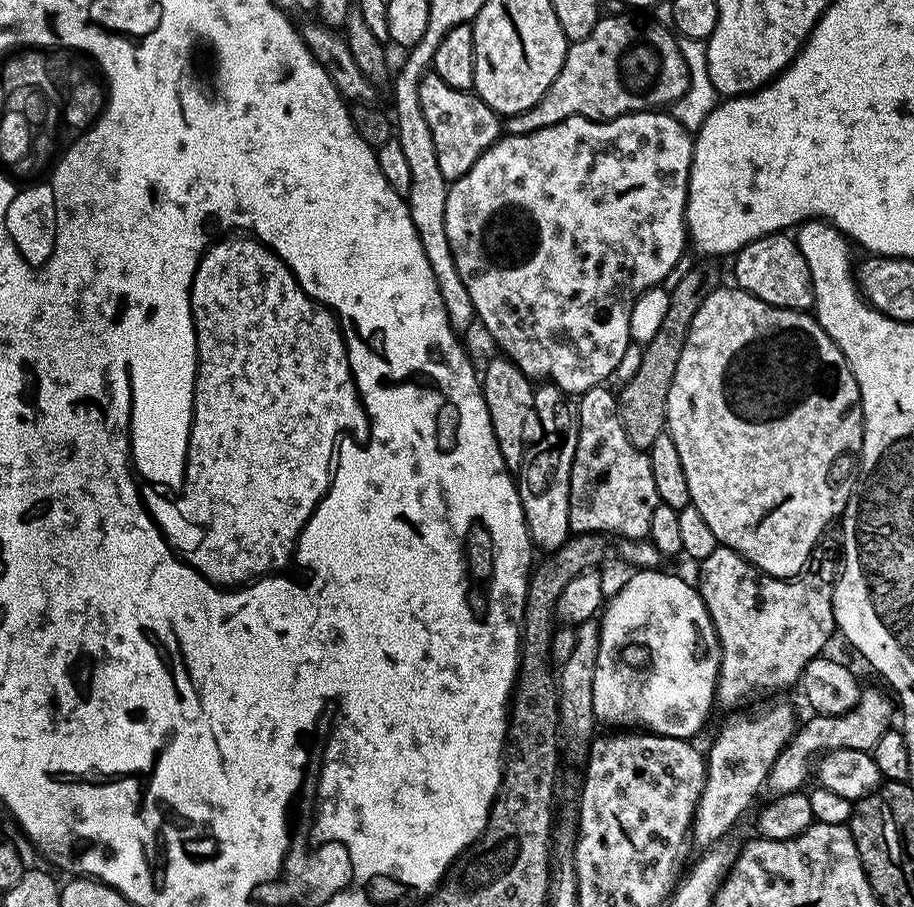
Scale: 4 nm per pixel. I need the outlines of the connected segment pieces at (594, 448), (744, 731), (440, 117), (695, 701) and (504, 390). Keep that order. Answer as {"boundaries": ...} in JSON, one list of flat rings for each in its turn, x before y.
{"boundaries":[[[608,386,591,388,586,390,579,397,580,405,580,433,578,434,578,446,574,454,574,462,570,470,570,528,573,533,594,532,597,534,609,534,608,532,617,532,617,537,625,540,644,540,650,537,650,518,654,518,654,510,661,504,658,498,658,489,654,487,654,474,650,474,650,458,647,451,643,448,636,448,630,442,630,438,626,438,626,430,622,426,622,418,620,417,620,402,615,391,611,392]],[[772,704,757,716,744,716,728,724,716,736,712,749,707,749,708,777,692,819,690,840,700,850,707,850,728,832,744,816,744,811,756,800,756,795,768,783,768,775,774,762,796,733,798,719,788,704]],[[429,71,422,78,418,102,422,102,422,114,430,125,430,134,434,134,438,168,449,182,465,176,480,155,501,139,502,120,498,113,471,91,451,88,436,72]],[[636,570,628,577,628,581,607,601,602,612,600,625,600,645,598,646,598,666,594,670,594,714,601,725,617,724,617,729,628,730,631,724,637,724,637,729,647,730,657,736,673,736,679,740,691,741,704,728,708,715,714,709,716,698,716,679,720,673,720,643,712,625,710,614,702,602,699,591,692,588,680,576,671,576,663,570]],[[496,354,496,357,482,368,482,387,486,410,494,426,494,438,498,438,498,450,502,450,502,458,509,469,519,469,530,448,528,435,532,428,534,432,534,426,540,422,536,413,536,388,533,381,529,380,526,374,522,374,522,370,518,370,514,361,503,354]]]}

